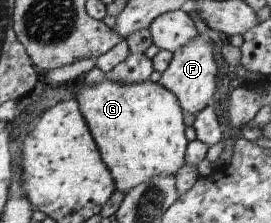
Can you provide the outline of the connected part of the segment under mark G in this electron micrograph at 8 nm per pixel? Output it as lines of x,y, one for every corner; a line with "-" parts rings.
106,75
102,82
92,86
79,80
75,88
75,98
117,191
127,195
129,190
154,177
176,176
186,164
185,153
189,141
185,137
186,126
180,103
169,90
162,88
158,83
125,85
113,83

